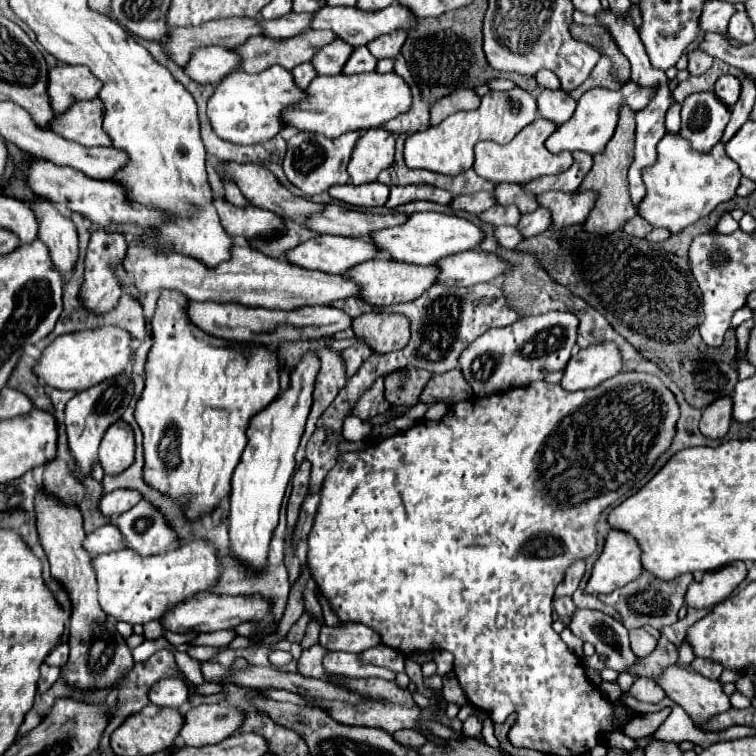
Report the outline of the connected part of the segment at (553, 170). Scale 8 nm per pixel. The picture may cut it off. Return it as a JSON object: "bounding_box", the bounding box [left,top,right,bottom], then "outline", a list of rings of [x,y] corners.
{"bounding_box":[475,119,573,183],"outline":[[[535,119],[529,127],[525,127],[523,131],[517,133],[517,137],[507,143],[507,145],[499,145],[499,143],[489,143],[489,141],[481,141],[475,145],[475,173],[479,173],[481,177],[485,177],[487,181],[497,183],[527,183],[531,179],[543,177],[543,175],[557,175],[561,171],[567,171],[573,163],[571,153],[549,153],[545,149],[545,139],[557,129],[557,125],[553,121],[547,119]]]}

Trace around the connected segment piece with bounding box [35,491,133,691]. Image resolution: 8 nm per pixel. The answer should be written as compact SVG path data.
M39 491L35 499L37 529L41 535L41 545L51 563L51 575L57 579L63 589L69 593L71 601L71 619L69 619L69 661L63 667L63 681L81 691L111 689L121 677L133 669L131 649L125 645L123 637L115 629L115 623L109 621L105 611L101 611L97 601L97 579L91 565L91 555L83 549L83 517L79 509L71 505L61 505L51 495Z

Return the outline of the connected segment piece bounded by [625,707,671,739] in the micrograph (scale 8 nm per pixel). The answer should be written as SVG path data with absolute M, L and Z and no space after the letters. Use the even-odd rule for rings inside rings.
M665 707L656 713L637 715L635 719L631 719L631 725L629 725L629 727L625 727L625 735L633 737L633 739L647 737L647 735L651 735L653 731L657 731L657 727L665 721L670 713L671 708Z

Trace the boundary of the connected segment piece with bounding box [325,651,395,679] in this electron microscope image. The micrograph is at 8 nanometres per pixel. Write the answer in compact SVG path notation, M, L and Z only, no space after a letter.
M331 651L325 657L325 669L331 673L339 673L345 677L381 677L381 679L395 679L395 673L385 667L369 665L359 659L355 653Z

